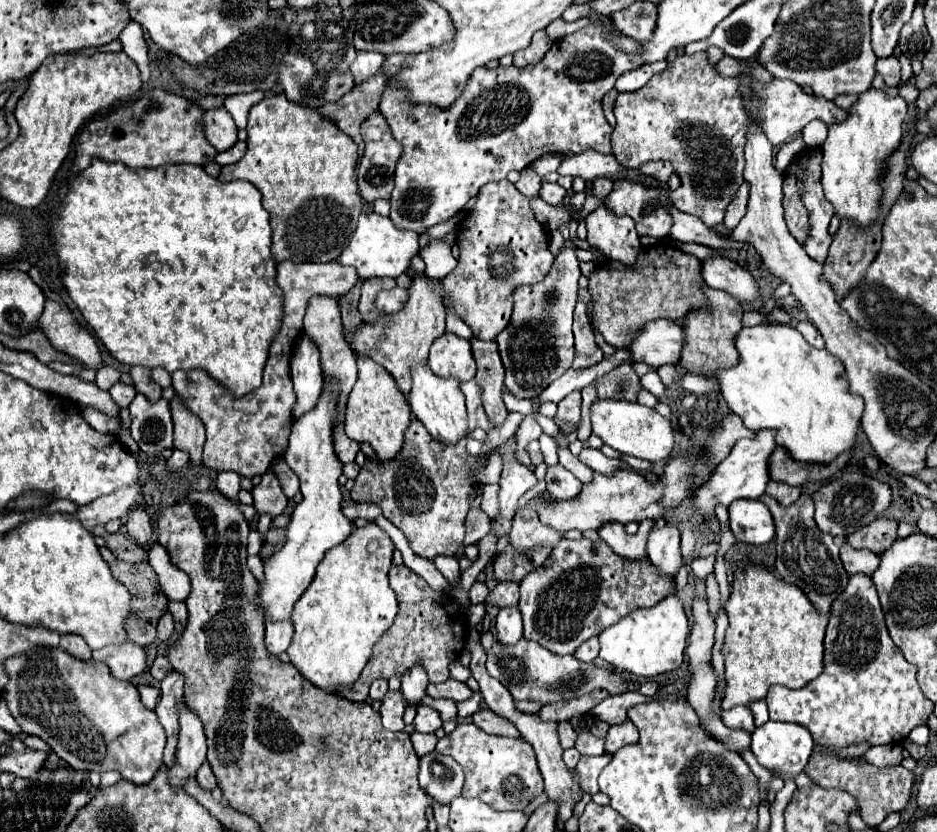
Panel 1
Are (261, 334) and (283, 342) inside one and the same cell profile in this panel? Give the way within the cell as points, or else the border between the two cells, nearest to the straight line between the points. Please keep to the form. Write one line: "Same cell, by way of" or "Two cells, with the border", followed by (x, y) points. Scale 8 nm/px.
Two cells, with the border (255, 390), (261, 385), (263, 370), (268, 360), (269, 346), (276, 333), (280, 330), (283, 317), (283, 293), (276, 282)

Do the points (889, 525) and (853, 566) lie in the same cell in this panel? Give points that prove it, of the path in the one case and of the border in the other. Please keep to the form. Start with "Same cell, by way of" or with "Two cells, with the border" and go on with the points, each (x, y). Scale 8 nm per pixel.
Two cells, with the border (841, 543), (850, 545), (850, 547), (853, 547), (854, 549), (869, 549), (870, 551), (876, 553), (876, 555), (880, 556)

